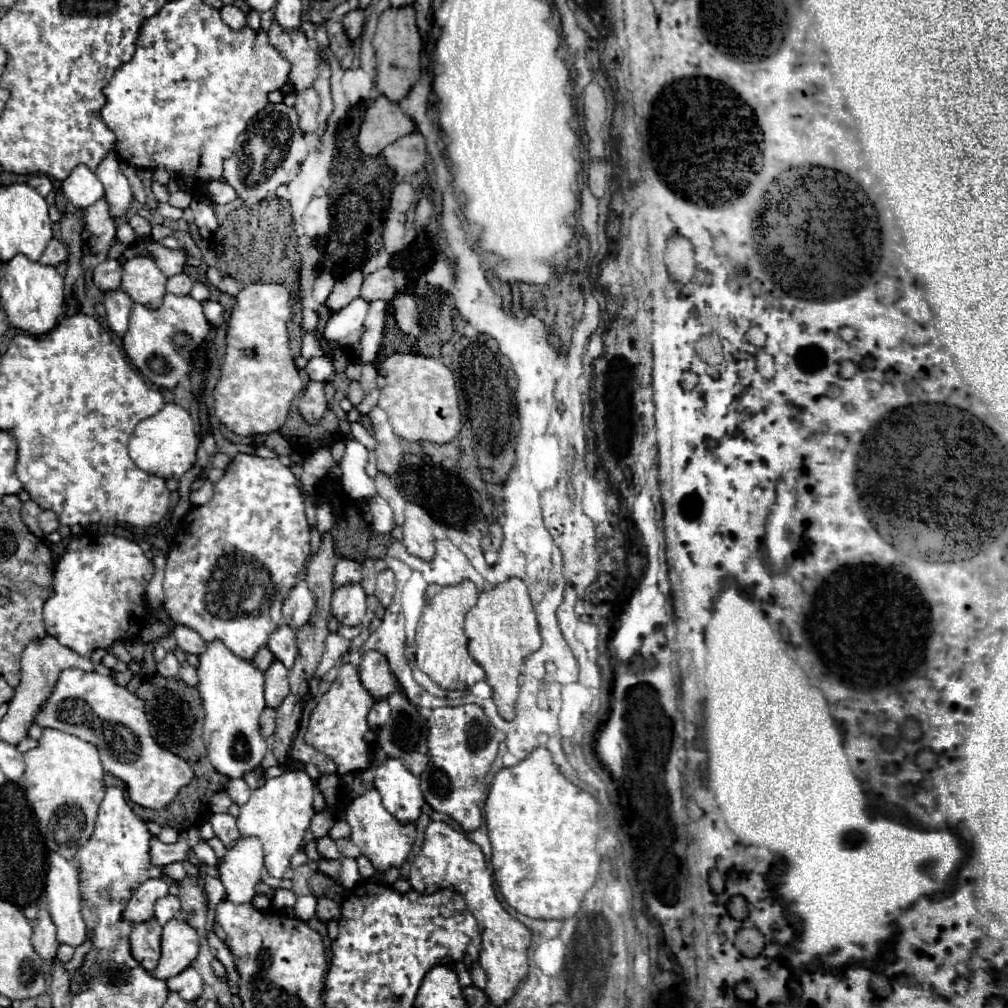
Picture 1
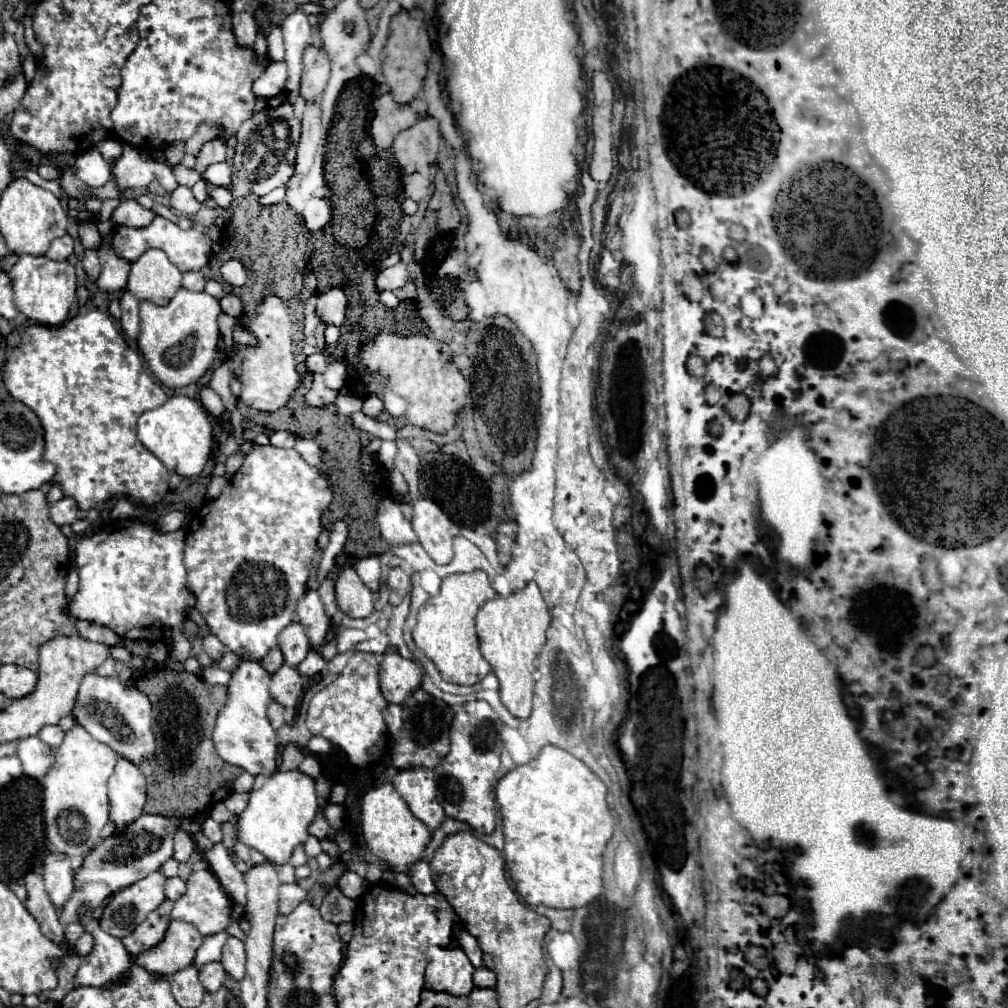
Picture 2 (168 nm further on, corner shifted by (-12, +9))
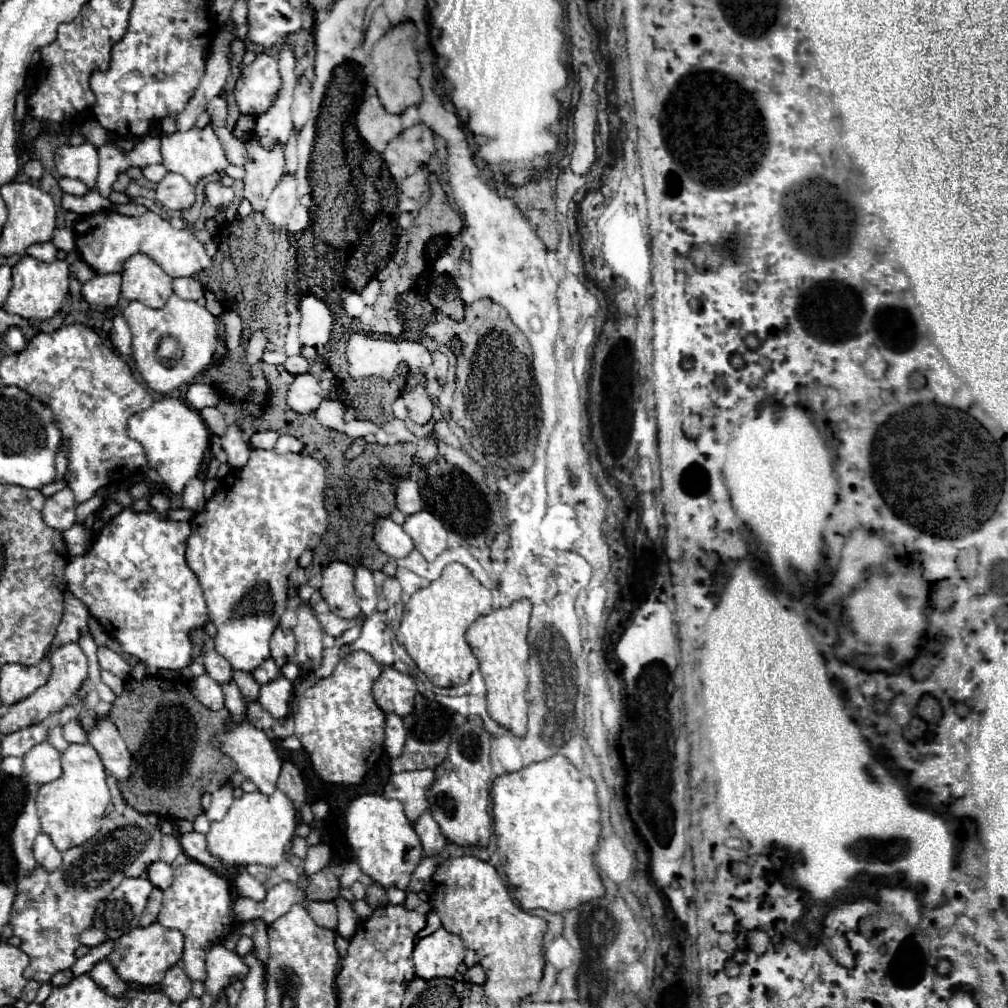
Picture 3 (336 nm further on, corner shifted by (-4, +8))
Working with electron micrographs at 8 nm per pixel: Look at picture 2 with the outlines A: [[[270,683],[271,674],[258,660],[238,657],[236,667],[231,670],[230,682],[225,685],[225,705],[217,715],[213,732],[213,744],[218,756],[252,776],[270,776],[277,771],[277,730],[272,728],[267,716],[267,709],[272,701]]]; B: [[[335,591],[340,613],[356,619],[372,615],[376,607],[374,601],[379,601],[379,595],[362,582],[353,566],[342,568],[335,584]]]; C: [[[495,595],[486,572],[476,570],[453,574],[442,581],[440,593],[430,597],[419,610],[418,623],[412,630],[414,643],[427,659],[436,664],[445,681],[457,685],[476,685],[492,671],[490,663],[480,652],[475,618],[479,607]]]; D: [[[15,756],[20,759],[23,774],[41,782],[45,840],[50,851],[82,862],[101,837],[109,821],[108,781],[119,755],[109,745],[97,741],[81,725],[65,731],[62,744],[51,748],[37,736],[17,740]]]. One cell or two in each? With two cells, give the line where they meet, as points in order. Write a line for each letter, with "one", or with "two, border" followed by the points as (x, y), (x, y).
A: one
B: one
C: one
D: two, border (53, 748), (53, 762), (40, 780)

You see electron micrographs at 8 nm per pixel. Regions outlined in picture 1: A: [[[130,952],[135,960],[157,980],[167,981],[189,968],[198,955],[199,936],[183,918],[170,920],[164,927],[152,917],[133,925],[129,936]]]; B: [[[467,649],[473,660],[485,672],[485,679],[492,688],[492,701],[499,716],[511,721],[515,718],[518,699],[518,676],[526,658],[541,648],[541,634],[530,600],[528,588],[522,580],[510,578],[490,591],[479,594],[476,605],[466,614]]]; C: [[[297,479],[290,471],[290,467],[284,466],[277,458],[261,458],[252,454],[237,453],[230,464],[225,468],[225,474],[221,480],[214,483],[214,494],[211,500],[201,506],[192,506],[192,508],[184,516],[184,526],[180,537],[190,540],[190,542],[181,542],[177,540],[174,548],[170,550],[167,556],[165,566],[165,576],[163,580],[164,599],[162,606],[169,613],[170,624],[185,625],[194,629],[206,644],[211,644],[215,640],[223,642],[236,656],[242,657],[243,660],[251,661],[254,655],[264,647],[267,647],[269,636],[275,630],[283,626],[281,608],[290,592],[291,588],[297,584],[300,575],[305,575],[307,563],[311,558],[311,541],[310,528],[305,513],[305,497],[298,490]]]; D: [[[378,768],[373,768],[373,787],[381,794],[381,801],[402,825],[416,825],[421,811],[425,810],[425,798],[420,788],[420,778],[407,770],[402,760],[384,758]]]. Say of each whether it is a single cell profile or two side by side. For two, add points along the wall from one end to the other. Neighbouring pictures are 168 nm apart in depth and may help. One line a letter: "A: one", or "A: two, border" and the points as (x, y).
A: two, border (163, 927), (160, 937), (159, 957), (152, 972)
B: one
C: one
D: one

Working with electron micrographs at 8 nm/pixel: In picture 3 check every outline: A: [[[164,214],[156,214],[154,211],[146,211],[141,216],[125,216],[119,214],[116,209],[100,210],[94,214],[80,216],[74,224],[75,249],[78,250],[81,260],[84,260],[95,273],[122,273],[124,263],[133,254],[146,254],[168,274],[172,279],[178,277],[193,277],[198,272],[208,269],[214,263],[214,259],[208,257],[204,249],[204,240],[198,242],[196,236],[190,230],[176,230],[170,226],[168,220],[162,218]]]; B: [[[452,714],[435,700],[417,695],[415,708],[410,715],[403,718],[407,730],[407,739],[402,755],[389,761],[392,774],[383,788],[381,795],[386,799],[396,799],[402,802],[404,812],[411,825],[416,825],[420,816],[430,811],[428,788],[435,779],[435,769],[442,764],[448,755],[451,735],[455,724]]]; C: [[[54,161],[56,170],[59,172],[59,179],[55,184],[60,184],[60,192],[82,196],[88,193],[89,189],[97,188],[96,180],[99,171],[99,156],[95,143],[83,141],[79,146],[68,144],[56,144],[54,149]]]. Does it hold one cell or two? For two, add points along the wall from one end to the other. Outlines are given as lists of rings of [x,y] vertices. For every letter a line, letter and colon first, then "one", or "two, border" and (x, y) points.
A: one
B: two, border (434, 769), (432, 767), (423, 767), (392, 773)
C: two, border (61, 177), (66, 176), (80, 179), (89, 188)

